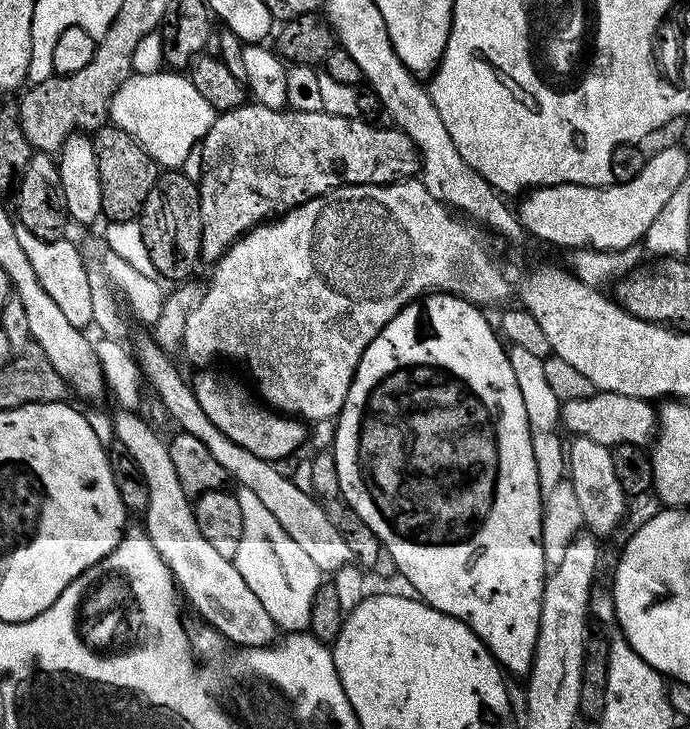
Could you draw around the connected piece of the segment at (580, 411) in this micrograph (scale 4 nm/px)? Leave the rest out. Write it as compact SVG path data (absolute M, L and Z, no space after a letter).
M597 391L590 398L570 399L561 405L561 425L574 436L590 438L600 445L615 447L617 444L647 445L655 435L658 414L647 400L614 394L612 391Z

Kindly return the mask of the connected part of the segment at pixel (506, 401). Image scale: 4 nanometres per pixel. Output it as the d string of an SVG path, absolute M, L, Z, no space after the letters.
M441 291L429 292L406 305L378 333L374 342L366 346L350 382L346 402L339 416L335 417L336 433L332 436L330 451L337 462L338 486L343 503L352 508L354 514L358 514L358 518L362 518L362 522L374 530L374 534L378 534L386 550L390 550L390 558L394 558L397 573L401 577L404 575L413 588L409 589L425 604L470 626L470 630L474 630L474 634L478 634L480 641L492 651L493 658L505 673L513 672L524 678L532 671L546 579L546 561L542 550L542 518L545 509L540 508L542 493L534 462L534 447L531 445L534 430L528 425L522 390L518 390L514 370L510 367L505 341L498 335L493 321L491 324L480 312L483 311L468 300Z

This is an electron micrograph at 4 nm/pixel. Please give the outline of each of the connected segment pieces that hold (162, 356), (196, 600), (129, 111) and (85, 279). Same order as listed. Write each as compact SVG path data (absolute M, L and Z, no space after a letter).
M145 340L146 342L136 346L136 360L140 365L141 375L145 383L149 383L158 394L165 410L172 415L173 422L177 424L175 427L199 438L206 445L206 450L210 450L211 456L222 466L222 470L226 470L233 481L237 480L240 488L251 490L260 499L262 506L266 506L266 510L274 514L278 526L282 526L282 530L286 530L286 534L290 534L290 538L298 542L298 547L308 555L310 562L314 562L314 566L318 566L321 574L333 574L338 569L351 565L353 558L350 546L346 546L346 538L342 538L335 519L327 512L329 509L312 492L298 490L291 475L283 476L273 461L258 458L258 454L250 454L250 450L242 450L242 446L230 442L230 438L226 438L226 434L222 434L222 430L218 430L218 426L214 426L214 422L206 418L202 406L198 406L198 398L191 383L180 377L179 370L167 357L167 351L158 347L154 340Z
M132 412L118 413L112 420L112 428L116 431L115 443L126 446L130 458L138 462L138 470L142 470L142 478L146 478L146 486L150 486L150 502L142 514L144 520L142 527L148 533L154 550L158 550L162 562L166 562L166 566L172 571L172 577L176 580L177 589L182 593L183 599L185 596L196 607L207 627L215 630L223 639L225 636L230 643L236 644L235 646L262 648L271 645L277 639L278 625L274 622L274 618L270 618L270 610L262 606L258 594L254 594L254 590L246 586L246 578L238 574L235 563L222 558L222 554L218 554L218 550L214 550L214 546L206 542L202 530L198 530L193 501L186 494L186 490L182 490L182 482L178 482L178 474L174 471L174 462L170 462L170 450L165 437L160 437L146 421Z
M176 70L133 74L114 94L110 120L126 130L164 170L180 170L190 150L204 139L218 113L198 94L187 75Z
M19 222L15 226L15 234L22 250L26 250L26 258L30 258L30 266L34 266L34 274L38 274L38 282L42 282L42 290L54 298L54 302L60 306L62 314L70 318L74 327L84 330L93 323L93 303L91 301L90 270L84 265L80 252L71 244L68 238L58 241L42 241L24 225Z

